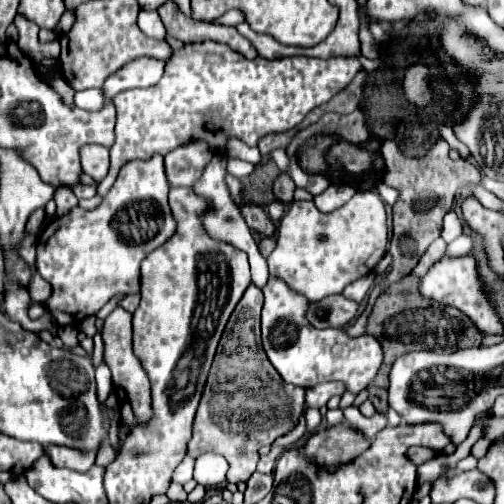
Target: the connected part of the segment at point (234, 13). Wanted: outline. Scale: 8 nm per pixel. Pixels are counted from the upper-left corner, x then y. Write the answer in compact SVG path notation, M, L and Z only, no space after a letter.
M233 9L228 11L228 13L224 13L222 17L218 17L214 23L218 23L218 25L238 25L238 23L243 21L245 21L244 13Z

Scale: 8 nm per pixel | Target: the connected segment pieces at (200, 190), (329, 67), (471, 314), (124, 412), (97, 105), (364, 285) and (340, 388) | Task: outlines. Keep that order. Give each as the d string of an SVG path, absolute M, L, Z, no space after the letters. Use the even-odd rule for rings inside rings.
M214 155L214 159L210 159L210 163L202 169L202 175L194 181L192 189L196 195L202 195L204 199L210 201L210 207L200 215L202 225L206 229L206 233L212 239L218 239L222 243L230 243L232 247L238 247L240 251L246 251L248 259L250 259L250 267L252 267L252 281L254 285L258 285L260 289L266 285L268 281L268 267L266 267L266 259L260 255L258 245L252 237L252 231L248 229L248 225L244 223L242 217L242 207L238 203L234 203L234 197L230 195L230 189L226 187L226 157L224 155Z
M214 41L190 43L184 49L174 51L174 55L166 61L166 69L164 69L164 75L158 85L148 87L148 89L122 91L114 97L116 143L110 149L108 175L98 183L98 195L108 193L120 167L132 159L149 159L156 153L166 155L168 151L172 151L178 145L184 145L188 141L200 141L200 139L204 139L204 141L210 139L214 153L222 153L228 137L238 137L238 139L246 141L248 145L256 145L258 139L268 133L288 131L294 125L298 125L308 115L308 111L326 103L328 99L332 99L332 95L342 91L360 69L362 69L362 65L354 57L314 59L314 57L296 55L296 57L266 61L264 57L246 59L240 53L232 51L228 45L214 43ZM126 125L132 129L132 135L128 133L128 139L124 139L124 135L122 135L126 131Z
M442 257L440 261L436 261L426 275L420 277L420 285L418 291L422 297L436 301L440 305L446 307L454 307L456 311L460 311L462 315L466 315L480 333L488 333L488 335L498 335L502 333L502 327L498 323L498 317L494 313L494 309L490 307L488 299L482 295L480 291L480 281L476 275L476 267L474 267L474 259L472 257Z
M116 307L104 321L102 341L104 341L104 361L112 371L112 381L120 403L122 427L126 433L130 433L136 425L146 423L150 419L150 381L140 359L132 351L132 315L122 307Z
M86 89L86 91L76 91L74 103L84 111L100 111L106 105L106 97L102 89Z
M366 275L366 277L356 279L354 283L350 283L350 285L344 289L346 299L354 299L356 303L360 303L360 301L364 299L364 295L368 293L370 285L372 285L372 279L374 279L374 275Z
M322 383L316 387L306 389L306 405L308 407L324 407L332 395L344 395L344 385L342 383Z

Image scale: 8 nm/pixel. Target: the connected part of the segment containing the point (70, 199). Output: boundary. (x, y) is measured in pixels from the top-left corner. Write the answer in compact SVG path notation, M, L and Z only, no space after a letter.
M60 187L60 189L54 193L54 201L56 201L56 217L66 215L72 207L78 205L76 195L74 195L70 189L64 189L64 187Z

